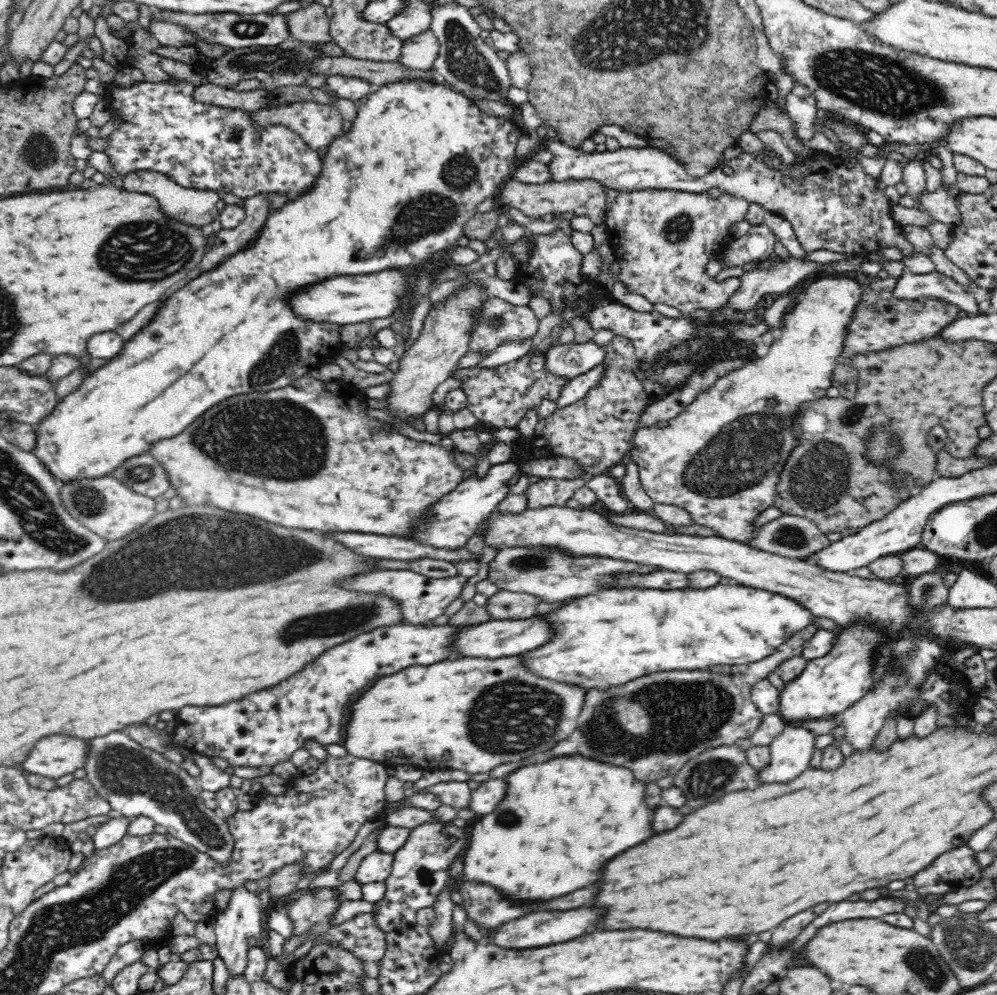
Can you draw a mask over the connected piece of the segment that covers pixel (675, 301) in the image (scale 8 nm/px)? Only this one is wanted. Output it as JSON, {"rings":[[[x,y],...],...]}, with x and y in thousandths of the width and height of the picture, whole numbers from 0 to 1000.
{"rings":[[[650,190],[631,194],[621,193],[609,210],[607,219],[610,244],[622,268],[618,281],[626,283],[628,289],[634,293],[648,297],[654,306],[662,304],[662,306],[676,308],[688,318],[699,310],[707,310],[713,314],[720,313],[741,289],[743,279],[733,277],[718,283],[716,278],[708,276],[708,267],[730,247],[734,241],[731,229],[747,219],[750,207],[751,203],[746,199],[730,194],[714,199],[710,194],[698,195],[679,191]]]}

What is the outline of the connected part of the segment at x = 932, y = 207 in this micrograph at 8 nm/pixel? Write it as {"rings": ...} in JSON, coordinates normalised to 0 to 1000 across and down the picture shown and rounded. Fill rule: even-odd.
{"rings":[[[942,188],[935,194],[927,192],[922,203],[936,221],[946,223],[954,229],[963,226],[963,212],[959,208],[958,199],[953,198],[947,188]]]}

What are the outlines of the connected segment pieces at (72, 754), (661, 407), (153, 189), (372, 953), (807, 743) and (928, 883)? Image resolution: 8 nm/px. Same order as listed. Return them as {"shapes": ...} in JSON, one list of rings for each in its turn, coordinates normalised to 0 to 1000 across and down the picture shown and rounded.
{"shapes":[[[[54,738],[36,746],[20,772],[26,777],[57,783],[82,772],[86,756],[86,744]]],[[[690,388],[672,394],[668,400],[650,407],[643,416],[641,429],[657,428],[662,422],[671,423],[683,414],[700,398]]],[[[155,172],[128,175],[123,179],[123,188],[127,192],[152,196],[159,203],[160,211],[164,211],[164,216],[186,226],[193,226],[197,230],[208,231],[210,225],[213,225],[215,221],[220,221],[220,211],[217,205],[222,201],[221,194],[200,189],[185,189],[178,183],[171,182],[166,175]]],[[[361,917],[351,925],[333,931],[315,943],[317,948],[341,952],[361,964],[365,979],[377,983],[381,977],[380,967],[387,955],[385,938],[377,930],[374,919]]],[[[789,728],[771,749],[772,766],[761,775],[763,786],[792,786],[807,774],[814,772],[811,767],[818,754],[819,740],[803,729]]],[[[971,849],[955,852],[939,860],[917,882],[920,898],[949,898],[979,888],[984,883],[977,854]]]]}

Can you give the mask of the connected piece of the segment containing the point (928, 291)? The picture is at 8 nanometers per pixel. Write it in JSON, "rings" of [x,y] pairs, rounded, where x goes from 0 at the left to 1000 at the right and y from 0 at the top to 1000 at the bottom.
{"rings":[[[907,270],[905,275],[896,282],[897,297],[903,301],[919,302],[925,297],[935,301],[946,301],[962,309],[966,318],[983,318],[982,305],[975,294],[967,292],[958,280],[941,273],[916,275]]]}

